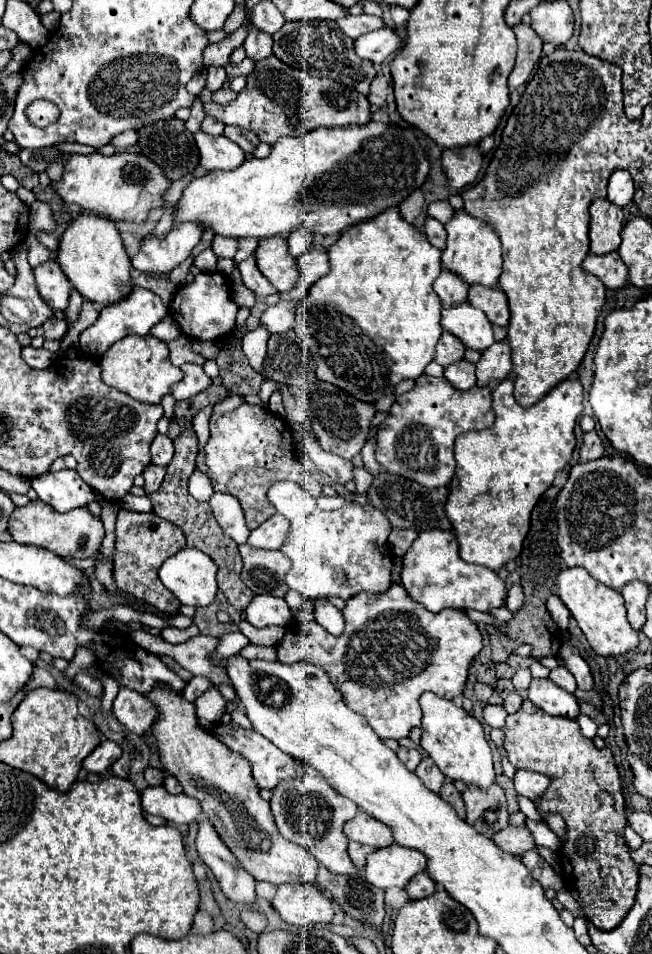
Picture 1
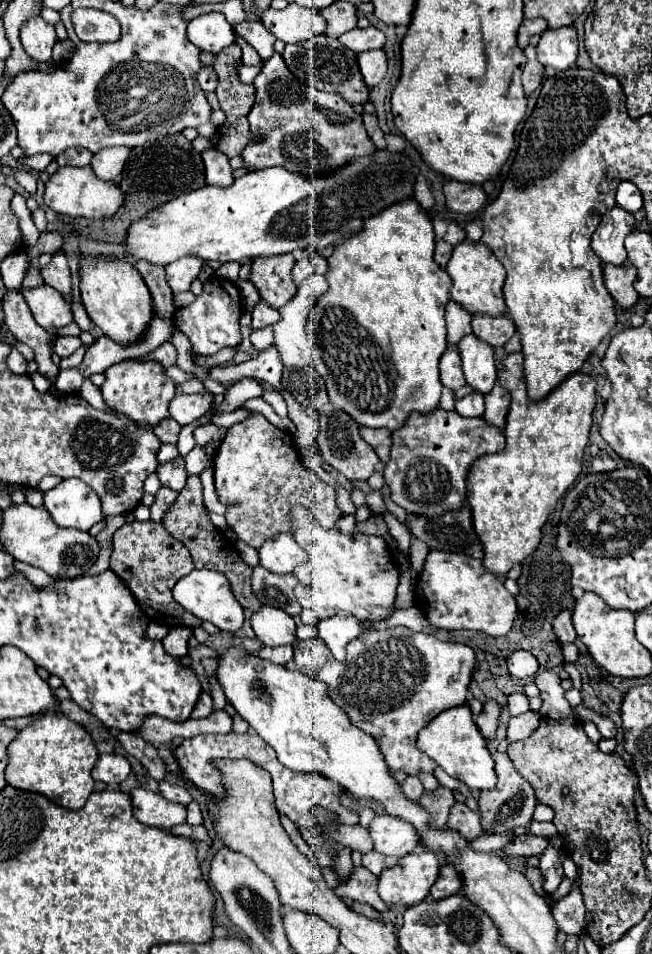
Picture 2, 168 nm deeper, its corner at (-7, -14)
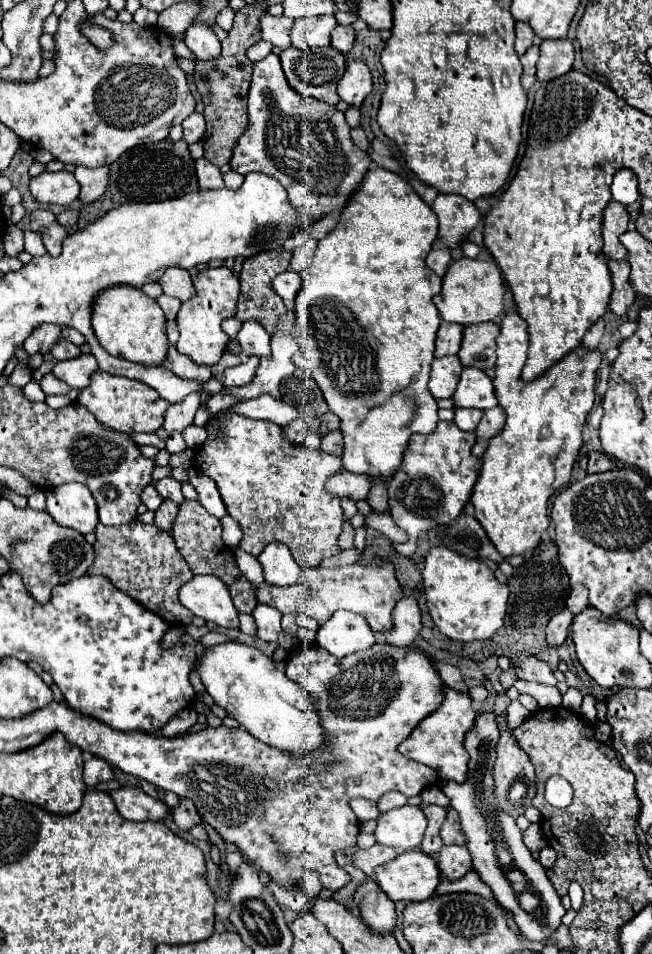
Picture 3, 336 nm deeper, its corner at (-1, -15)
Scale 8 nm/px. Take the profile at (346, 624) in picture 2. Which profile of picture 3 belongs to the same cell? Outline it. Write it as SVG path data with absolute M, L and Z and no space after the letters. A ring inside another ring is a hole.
M335 611L333 617L317 631L317 645L343 659L355 651L363 651L377 643L375 633L369 623L357 613L351 611Z

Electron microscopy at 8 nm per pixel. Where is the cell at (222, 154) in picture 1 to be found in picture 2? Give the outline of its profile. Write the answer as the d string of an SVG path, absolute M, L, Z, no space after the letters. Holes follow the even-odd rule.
M215 148L205 150L203 154L203 164L205 164L205 176L207 176L207 184L215 184L215 186L231 186L233 184L233 168L229 164L229 158Z

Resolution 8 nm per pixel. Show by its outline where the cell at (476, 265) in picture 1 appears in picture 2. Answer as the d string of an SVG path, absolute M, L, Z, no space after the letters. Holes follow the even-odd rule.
M467 238L459 242L453 248L453 256L447 264L447 274L453 280L451 298L471 314L497 316L505 312L505 300L501 292L505 282L505 270L503 270L503 264L495 258L495 254L491 254L491 248L483 246L483 242L471 242Z

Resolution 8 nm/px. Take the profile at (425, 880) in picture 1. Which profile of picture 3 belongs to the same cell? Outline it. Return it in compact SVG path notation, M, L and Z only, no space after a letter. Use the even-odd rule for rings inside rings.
M443 845L439 851L439 869L449 879L463 877L471 865L469 865L469 851L465 845Z

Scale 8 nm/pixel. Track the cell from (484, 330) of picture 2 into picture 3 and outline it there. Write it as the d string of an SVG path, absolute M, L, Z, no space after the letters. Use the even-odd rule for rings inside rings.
M479 323L463 329L461 351L457 353L463 367L481 371L495 367L495 339L499 331L495 323Z

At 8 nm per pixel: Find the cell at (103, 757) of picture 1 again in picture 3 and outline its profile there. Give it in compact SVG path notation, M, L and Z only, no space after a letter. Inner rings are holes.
M91 757L85 763L85 771L83 771L83 779L89 787L95 787L101 781L111 781L113 779L113 769L107 761L99 759L99 757Z

